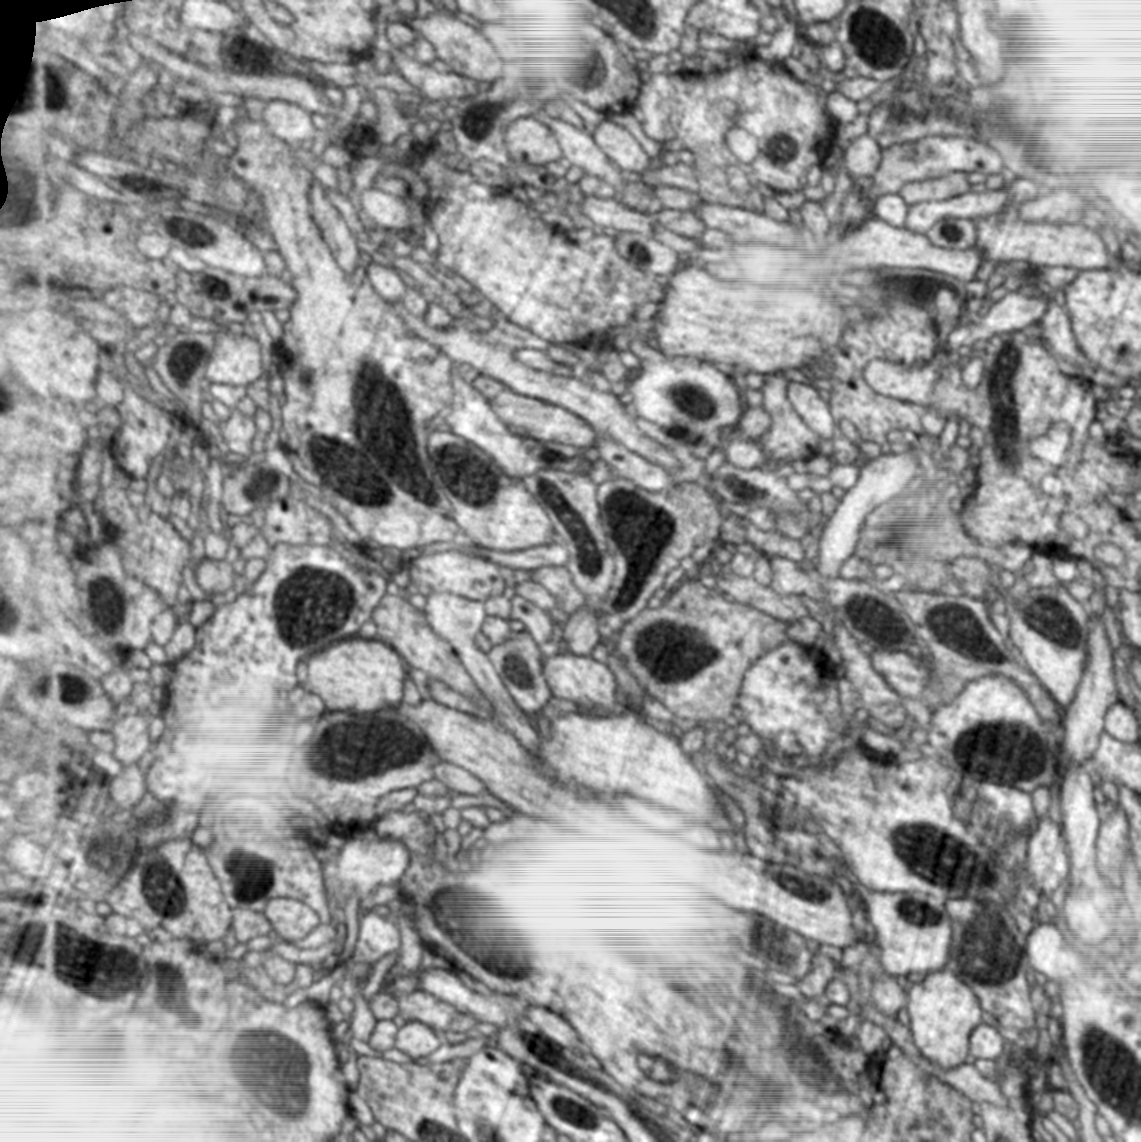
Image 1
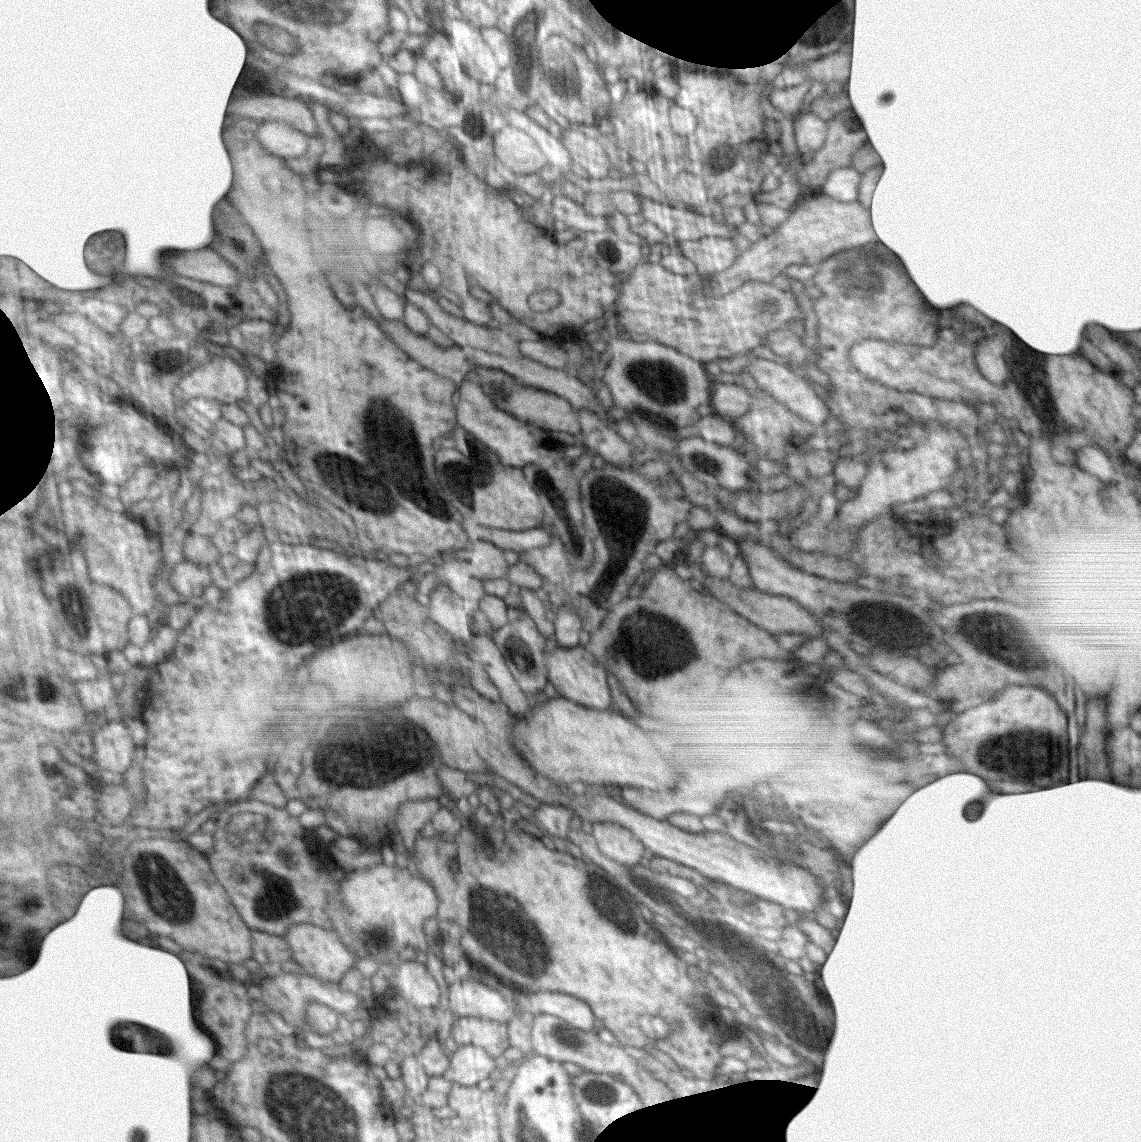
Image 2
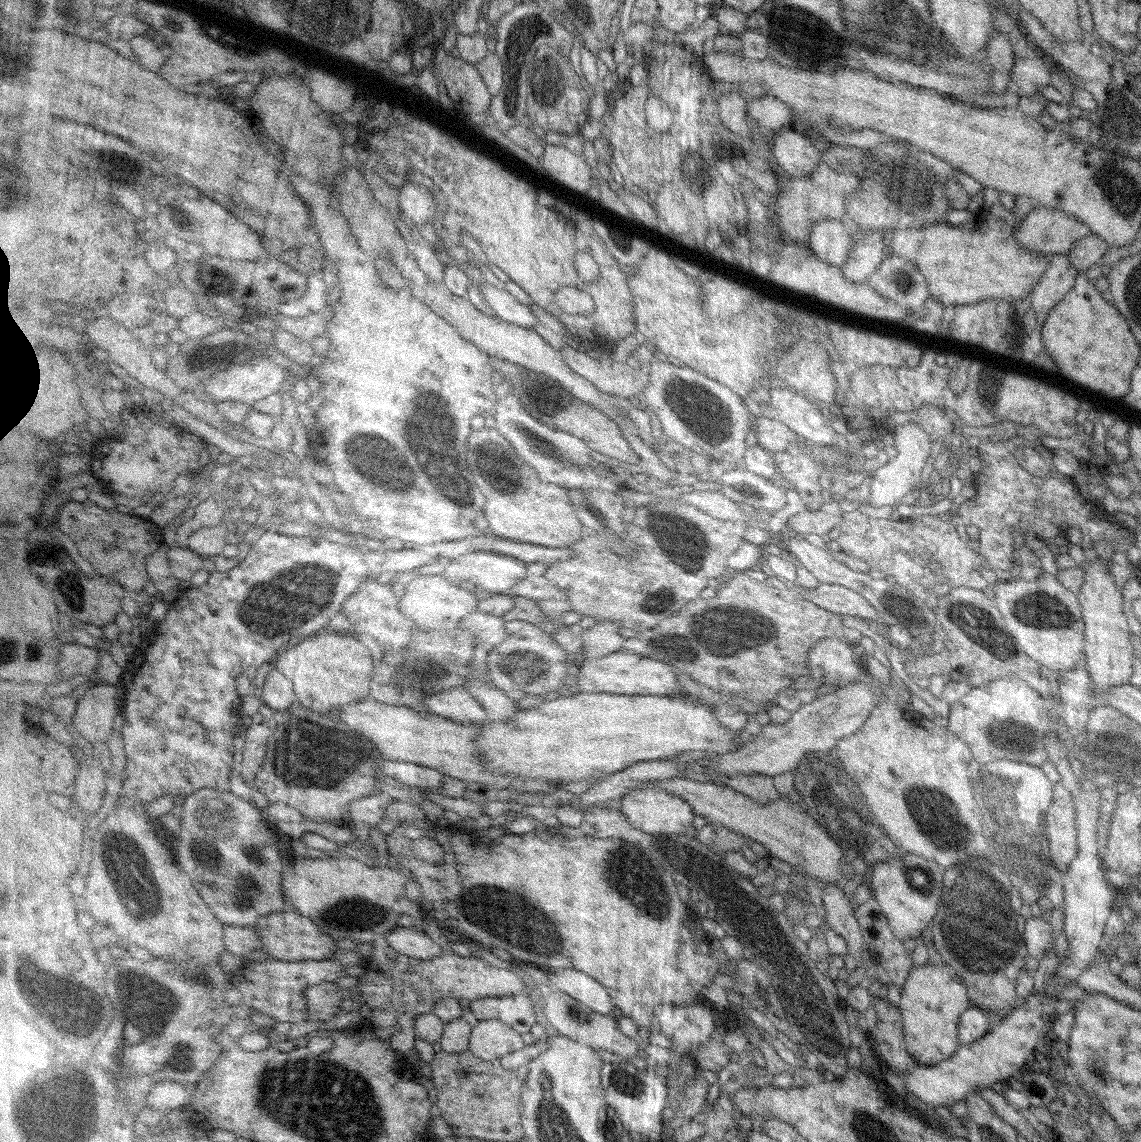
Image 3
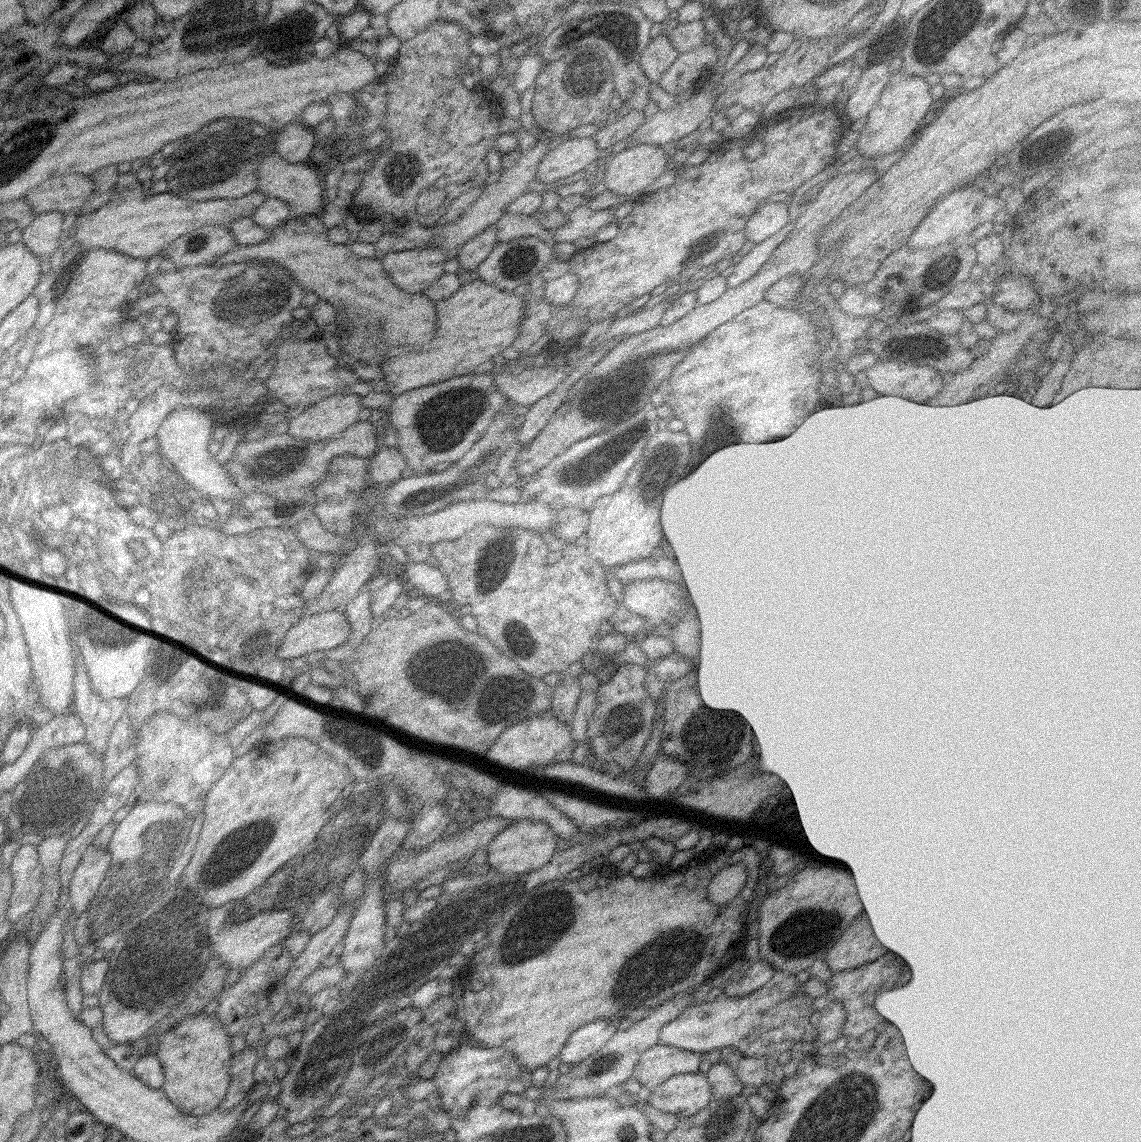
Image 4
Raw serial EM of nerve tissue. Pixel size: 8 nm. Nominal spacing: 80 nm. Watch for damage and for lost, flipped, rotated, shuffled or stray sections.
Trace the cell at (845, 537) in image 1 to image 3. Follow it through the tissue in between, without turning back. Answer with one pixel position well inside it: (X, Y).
(889, 485)

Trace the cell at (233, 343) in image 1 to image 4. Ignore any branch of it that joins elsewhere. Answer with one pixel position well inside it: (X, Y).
(896, 383)

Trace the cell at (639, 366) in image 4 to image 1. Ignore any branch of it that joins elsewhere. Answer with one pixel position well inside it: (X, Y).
(531, 418)

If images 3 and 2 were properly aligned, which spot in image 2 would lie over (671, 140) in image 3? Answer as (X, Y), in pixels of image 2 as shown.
(696, 142)

